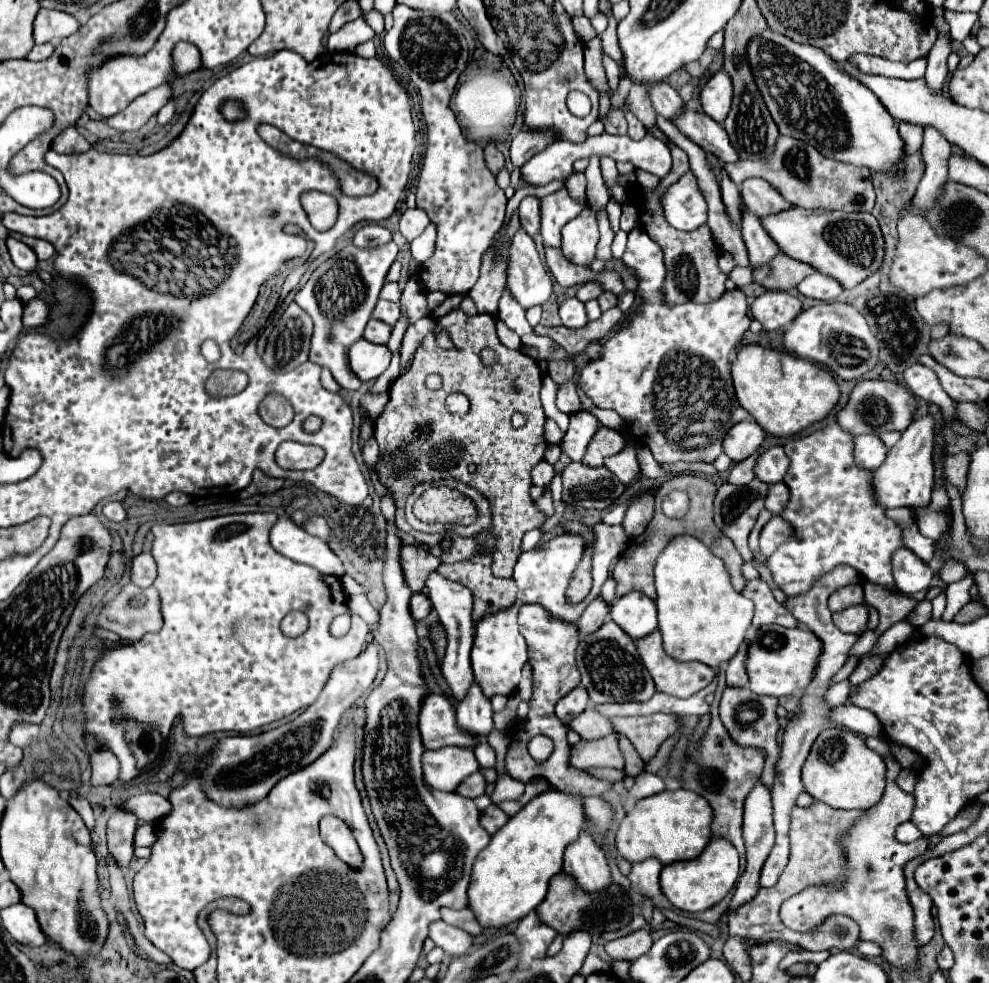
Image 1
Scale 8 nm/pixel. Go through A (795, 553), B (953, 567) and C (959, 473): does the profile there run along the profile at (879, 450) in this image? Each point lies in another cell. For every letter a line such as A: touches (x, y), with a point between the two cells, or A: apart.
A: touches (853, 459)
B: apart
C: apart

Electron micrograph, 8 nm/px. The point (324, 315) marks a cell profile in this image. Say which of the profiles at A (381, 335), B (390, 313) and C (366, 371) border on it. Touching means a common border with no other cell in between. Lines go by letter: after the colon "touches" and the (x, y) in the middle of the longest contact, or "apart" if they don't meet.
A: touches (365, 327)
B: touches (374, 307)
C: touches (349, 363)

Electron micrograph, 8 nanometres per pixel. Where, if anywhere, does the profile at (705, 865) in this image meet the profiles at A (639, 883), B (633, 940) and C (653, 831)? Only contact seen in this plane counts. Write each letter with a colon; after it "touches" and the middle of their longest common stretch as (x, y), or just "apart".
A: touches (659, 882)
B: apart
C: touches (693, 857)

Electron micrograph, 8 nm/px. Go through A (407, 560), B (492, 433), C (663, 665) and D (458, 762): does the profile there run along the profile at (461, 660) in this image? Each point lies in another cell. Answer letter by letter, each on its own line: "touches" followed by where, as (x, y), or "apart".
A: touches (427, 577)
B: touches (466, 587)
C: apart
D: apart

